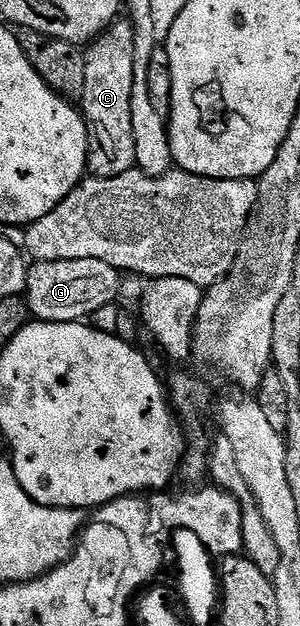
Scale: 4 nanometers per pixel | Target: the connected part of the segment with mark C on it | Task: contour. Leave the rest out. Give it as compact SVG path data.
M116 20L95 38L85 53L85 91L81 98L81 112L87 122L87 167L97 177L125 175L125 171L136 168L137 150L133 147L134 35L130 20Z

